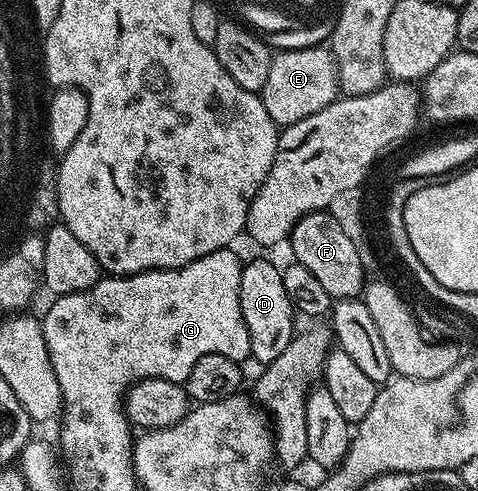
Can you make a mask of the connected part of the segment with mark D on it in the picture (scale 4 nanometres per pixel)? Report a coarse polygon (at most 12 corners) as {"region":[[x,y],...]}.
{"region":[[263,257],[241,271],[251,357],[273,363],[297,332],[283,270]]}

